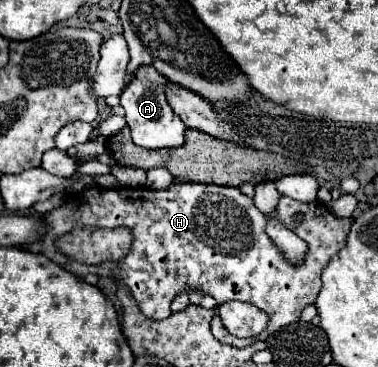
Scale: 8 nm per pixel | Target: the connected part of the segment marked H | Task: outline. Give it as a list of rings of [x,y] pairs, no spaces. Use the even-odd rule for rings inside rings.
[[[174,182],[170,190],[150,190],[148,186],[140,188],[90,188],[82,192],[74,192],[66,198],[66,202],[52,210],[48,216],[48,232],[36,244],[24,244],[30,252],[40,252],[54,263],[73,274],[87,274],[87,265],[71,260],[57,251],[55,242],[72,228],[118,228],[126,226],[132,230],[134,242],[130,246],[130,254],[110,266],[114,278],[122,278],[136,298],[140,310],[146,318],[164,320],[172,314],[170,304],[174,296],[182,290],[200,288],[204,294],[212,294],[218,304],[228,300],[242,300],[264,310],[270,320],[268,328],[256,338],[236,338],[232,336],[220,318],[212,318],[212,334],[218,342],[230,344],[236,348],[250,346],[254,340],[266,340],[278,328],[284,328],[292,322],[300,320],[302,310],[308,304],[316,302],[316,296],[322,288],[322,268],[330,262],[330,258],[346,246],[346,236],[352,226],[352,218],[334,216],[328,206],[320,202],[298,202],[282,196],[276,206],[278,220],[288,226],[308,242],[310,250],[306,260],[300,266],[292,266],[280,254],[276,244],[266,234],[268,216],[262,214],[252,198],[244,196],[238,188],[230,186],[206,186],[206,184],[190,184],[190,182]],[[286,212],[304,212],[304,222],[300,226],[292,226]]]

